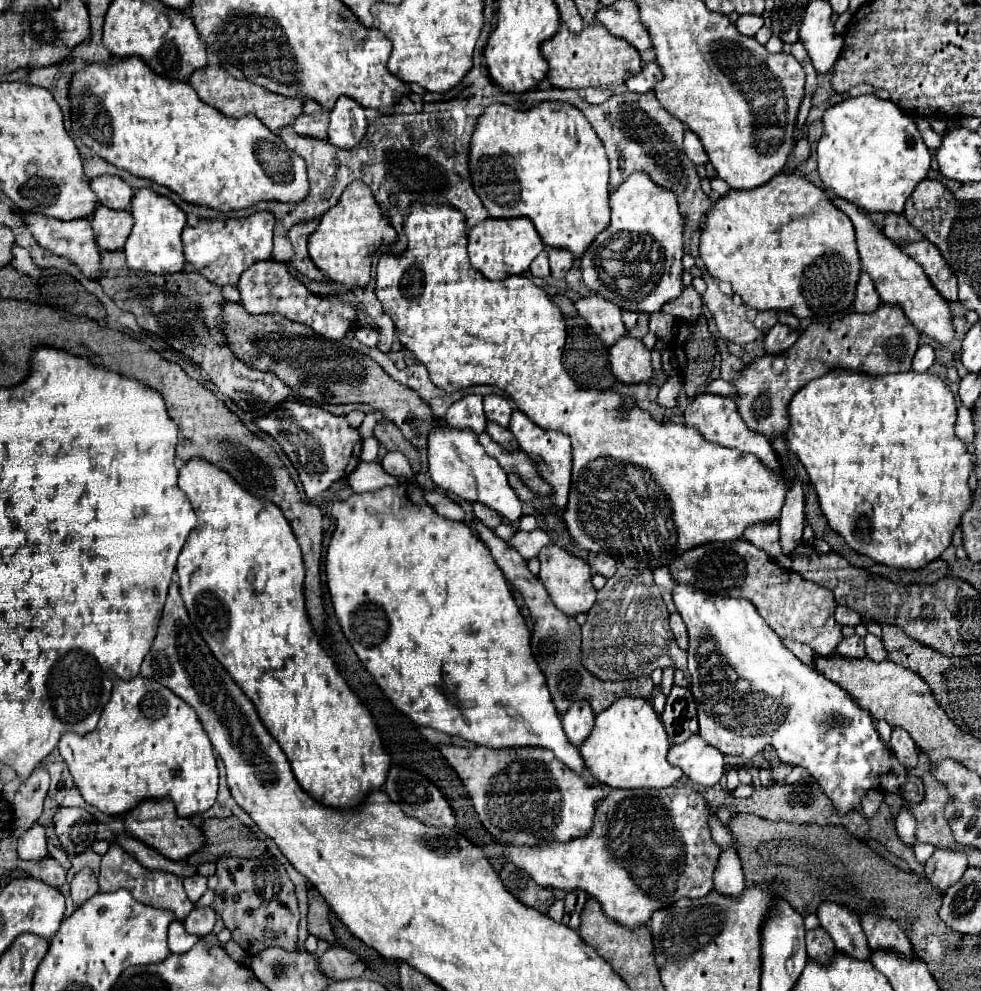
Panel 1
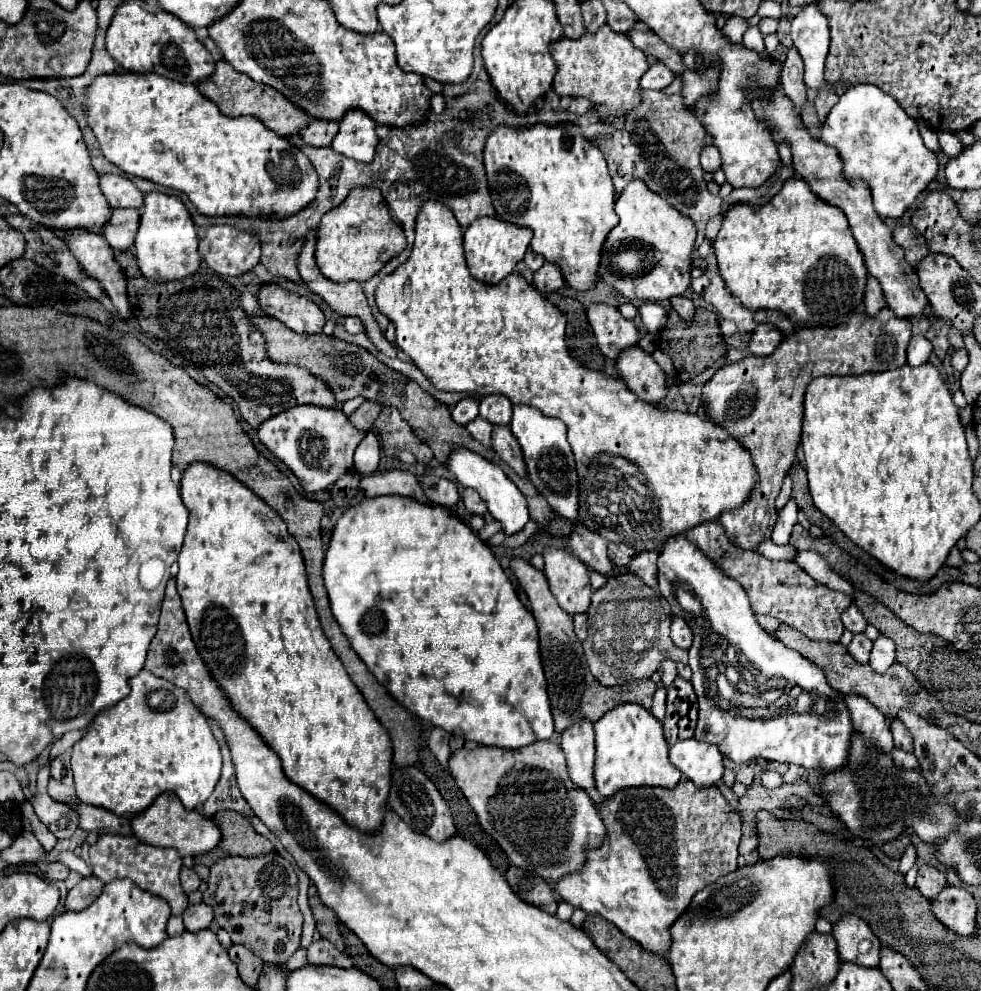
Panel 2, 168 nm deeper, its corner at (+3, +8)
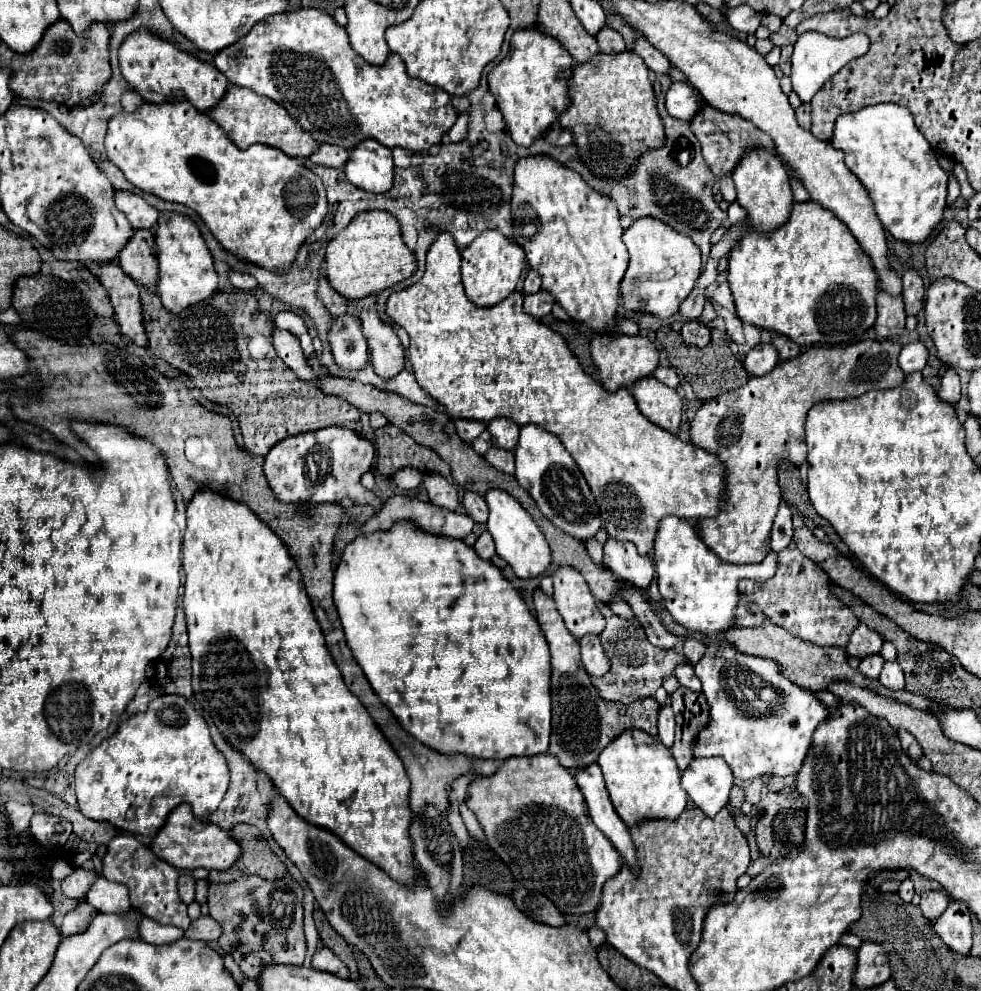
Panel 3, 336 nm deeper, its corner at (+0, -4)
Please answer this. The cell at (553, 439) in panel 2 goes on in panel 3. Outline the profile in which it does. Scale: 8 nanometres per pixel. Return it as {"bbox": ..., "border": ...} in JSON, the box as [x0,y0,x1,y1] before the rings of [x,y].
{"bbox":[515,425,603,541],"border":[[[537,425],[521,427],[519,445],[515,449],[515,477],[519,485],[523,485],[523,489],[527,489],[535,499],[541,513],[567,535],[579,541],[587,541],[601,529],[603,519],[589,491],[589,485],[577,463],[559,445],[559,439],[553,433],[547,433]]]}

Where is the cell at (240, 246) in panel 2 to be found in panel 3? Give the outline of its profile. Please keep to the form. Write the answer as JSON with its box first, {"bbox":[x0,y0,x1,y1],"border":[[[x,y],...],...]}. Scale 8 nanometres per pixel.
{"bbox":[229,271,257,291],"border":[[[229,271],[229,279],[231,279],[231,283],[233,283],[237,289],[243,289],[243,291],[257,289],[255,277],[251,277],[251,275],[247,275],[247,273],[235,273],[235,271]]]}

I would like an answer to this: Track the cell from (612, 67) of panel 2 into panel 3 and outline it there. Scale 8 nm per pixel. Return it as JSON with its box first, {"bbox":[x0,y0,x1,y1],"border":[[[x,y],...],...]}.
{"bbox":[559,53,665,179],"border":[[[597,53],[591,63],[587,65],[577,65],[573,69],[571,77],[571,105],[567,111],[559,117],[559,123],[563,129],[571,131],[575,145],[577,145],[577,155],[579,161],[591,169],[597,177],[609,177],[609,179],[621,179],[625,177],[637,163],[637,159],[651,149],[659,149],[665,143],[665,131],[661,117],[657,113],[657,103],[655,103],[655,93],[653,85],[649,81],[649,69],[643,63],[643,59],[637,53],[617,53],[617,55],[605,55]]]}

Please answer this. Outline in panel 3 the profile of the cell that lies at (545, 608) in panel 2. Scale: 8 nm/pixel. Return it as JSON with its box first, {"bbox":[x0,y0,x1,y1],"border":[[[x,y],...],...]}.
{"bbox":[533,589,659,773],"border":[[[541,589],[533,595],[537,621],[541,625],[541,631],[547,637],[547,643],[551,647],[551,695],[553,695],[553,731],[551,731],[551,745],[549,753],[559,759],[563,767],[567,767],[571,773],[575,769],[587,767],[597,761],[599,753],[617,739],[623,731],[629,729],[641,729],[651,737],[657,737],[657,715],[659,715],[659,703],[653,697],[647,697],[643,701],[635,701],[631,705],[623,705],[623,721],[621,721],[621,709],[613,701],[603,701],[599,697],[597,689],[591,685],[591,677],[581,665],[579,655],[579,641],[571,637],[567,631],[555,601],[547,597]]]}

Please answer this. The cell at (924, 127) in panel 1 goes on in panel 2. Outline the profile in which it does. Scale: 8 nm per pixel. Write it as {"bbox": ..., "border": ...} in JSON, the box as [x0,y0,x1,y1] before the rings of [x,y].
{"bbox":[938,133,962,155],"border":[[[954,133],[938,135],[938,141],[940,141],[940,149],[942,149],[946,155],[958,155],[958,153],[962,151],[962,143],[954,137]]]}

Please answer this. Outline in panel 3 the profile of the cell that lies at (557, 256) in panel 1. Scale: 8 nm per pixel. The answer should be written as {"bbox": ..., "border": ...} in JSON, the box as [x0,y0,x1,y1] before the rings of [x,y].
{"bbox":[523,291,555,319],"border":[[[547,291],[533,293],[531,297],[525,297],[525,301],[523,301],[523,309],[529,315],[533,315],[535,319],[541,319],[541,317],[549,315],[551,309],[553,309],[553,305],[555,305],[555,301],[553,301],[553,297]]]}

